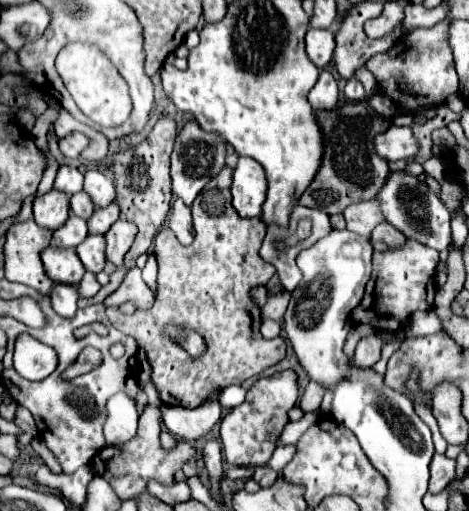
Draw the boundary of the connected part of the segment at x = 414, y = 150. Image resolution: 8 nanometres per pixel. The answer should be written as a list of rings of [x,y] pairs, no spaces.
[[[390,126],[380,138],[376,138],[376,150],[386,160],[400,160],[400,158],[414,158],[420,150],[420,142],[410,128]]]

